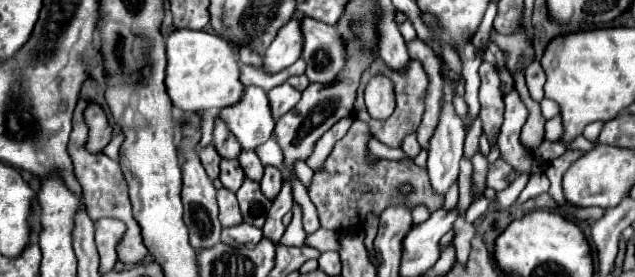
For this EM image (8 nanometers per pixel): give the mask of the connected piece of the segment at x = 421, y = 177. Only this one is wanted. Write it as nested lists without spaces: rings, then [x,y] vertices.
[[[355,120],[349,128],[349,132],[335,144],[333,152],[329,154],[329,158],[325,160],[325,164],[315,170],[313,180],[307,188],[311,202],[315,204],[317,212],[319,212],[319,220],[321,220],[321,228],[327,230],[345,230],[357,224],[365,222],[365,216],[369,212],[381,214],[381,210],[385,210],[385,206],[393,204],[397,188],[401,186],[411,186],[413,192],[409,196],[403,196],[403,200],[411,206],[417,204],[427,204],[431,210],[441,208],[443,198],[437,196],[431,190],[427,172],[419,166],[413,164],[413,160],[409,162],[393,162],[393,160],[381,160],[375,166],[365,164],[365,154],[367,154],[367,140],[371,138],[369,126],[361,120]]]

